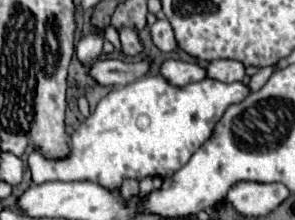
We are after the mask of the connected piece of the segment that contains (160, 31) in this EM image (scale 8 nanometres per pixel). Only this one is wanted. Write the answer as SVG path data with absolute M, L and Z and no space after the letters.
M157 20L151 26L151 38L153 44L161 50L161 52L173 52L177 48L175 44L175 36L173 36L173 28L169 24L169 20Z

